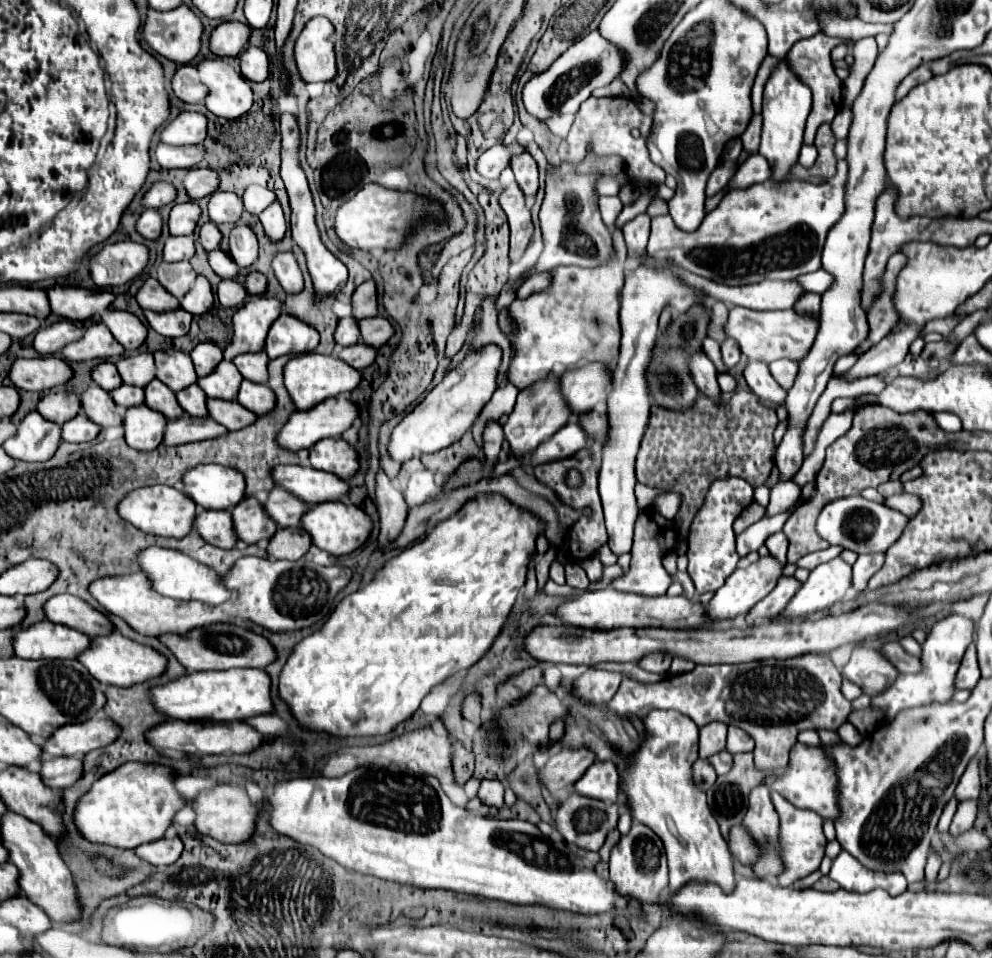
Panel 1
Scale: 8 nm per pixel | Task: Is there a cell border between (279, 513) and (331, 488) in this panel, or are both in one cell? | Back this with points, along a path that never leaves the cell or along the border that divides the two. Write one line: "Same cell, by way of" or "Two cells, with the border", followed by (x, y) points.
Two cells, with the border (275, 486), (283, 487), (288, 493), (300, 499), (300, 501), (310, 505)

